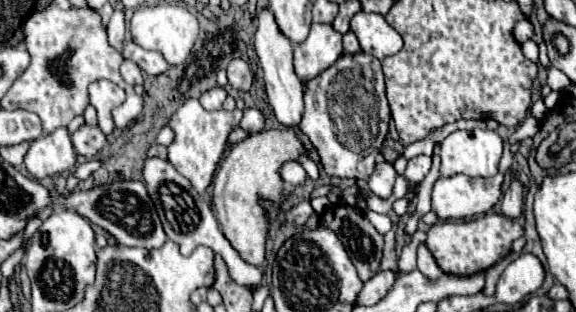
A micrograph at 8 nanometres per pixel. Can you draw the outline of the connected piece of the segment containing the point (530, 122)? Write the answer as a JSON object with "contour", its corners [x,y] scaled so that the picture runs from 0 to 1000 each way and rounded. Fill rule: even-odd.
{"contour":[[[915,375],[898,417],[875,455],[875,481],[865,535],[865,561],[851,574],[837,567],[813,567],[813,561],[788,561],[788,567],[764,567],[750,599],[750,676],[760,702],[809,702],[809,696],[830,696],[851,676],[861,644],[868,638],[868,599],[875,580],[875,548],[882,548],[891,522],[891,500],[885,487],[887,468],[913,442],[924,442],[938,417],[939,394],[931,378]]]}

